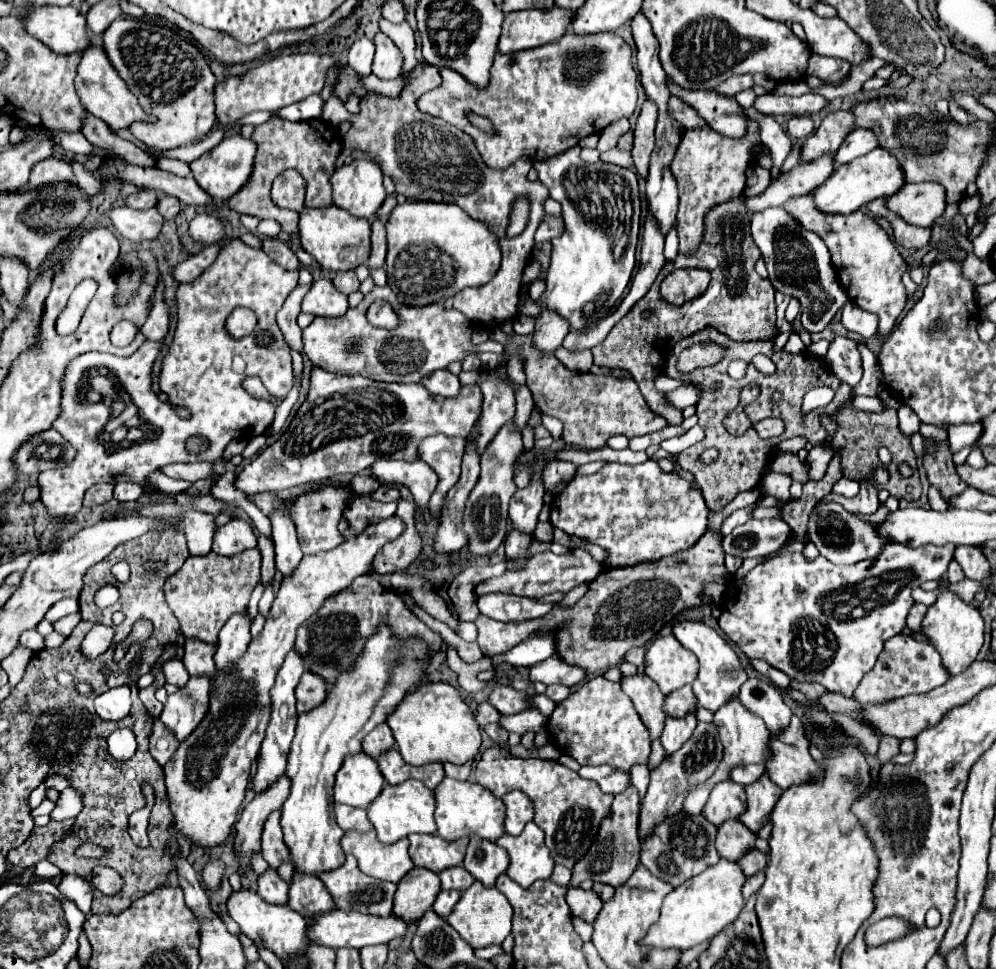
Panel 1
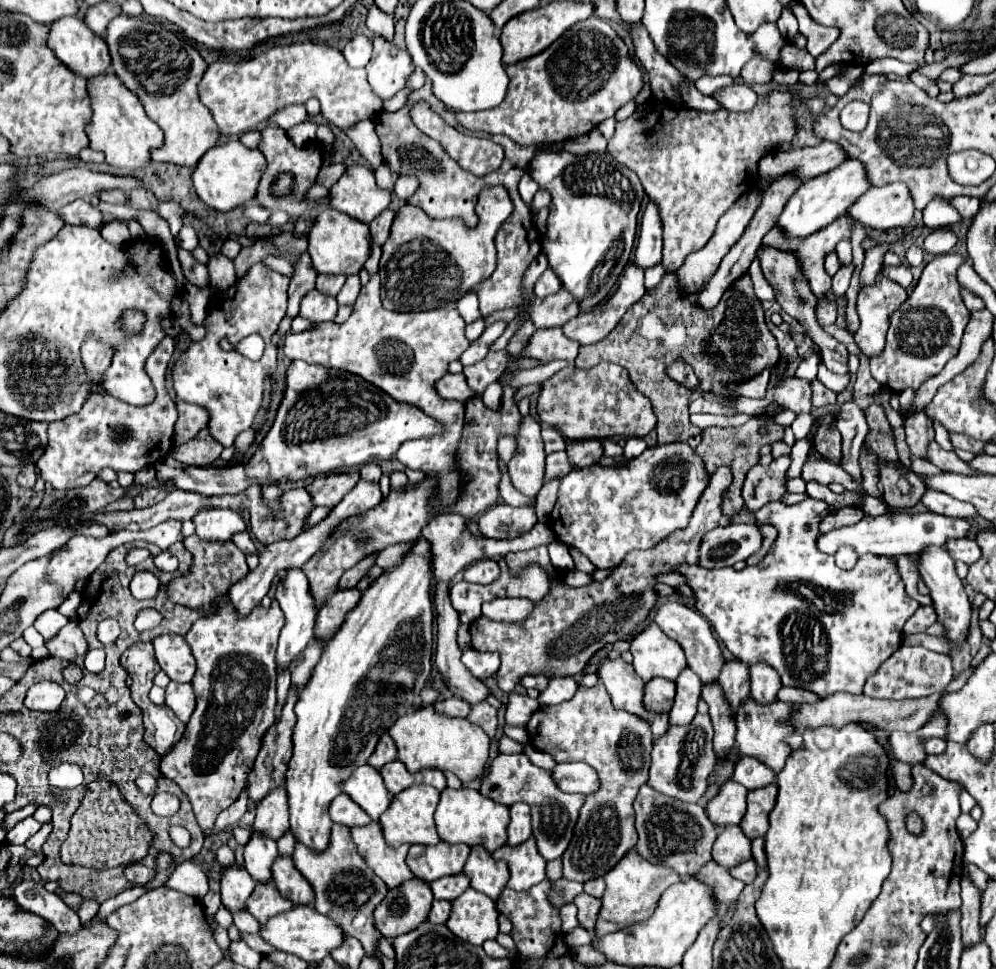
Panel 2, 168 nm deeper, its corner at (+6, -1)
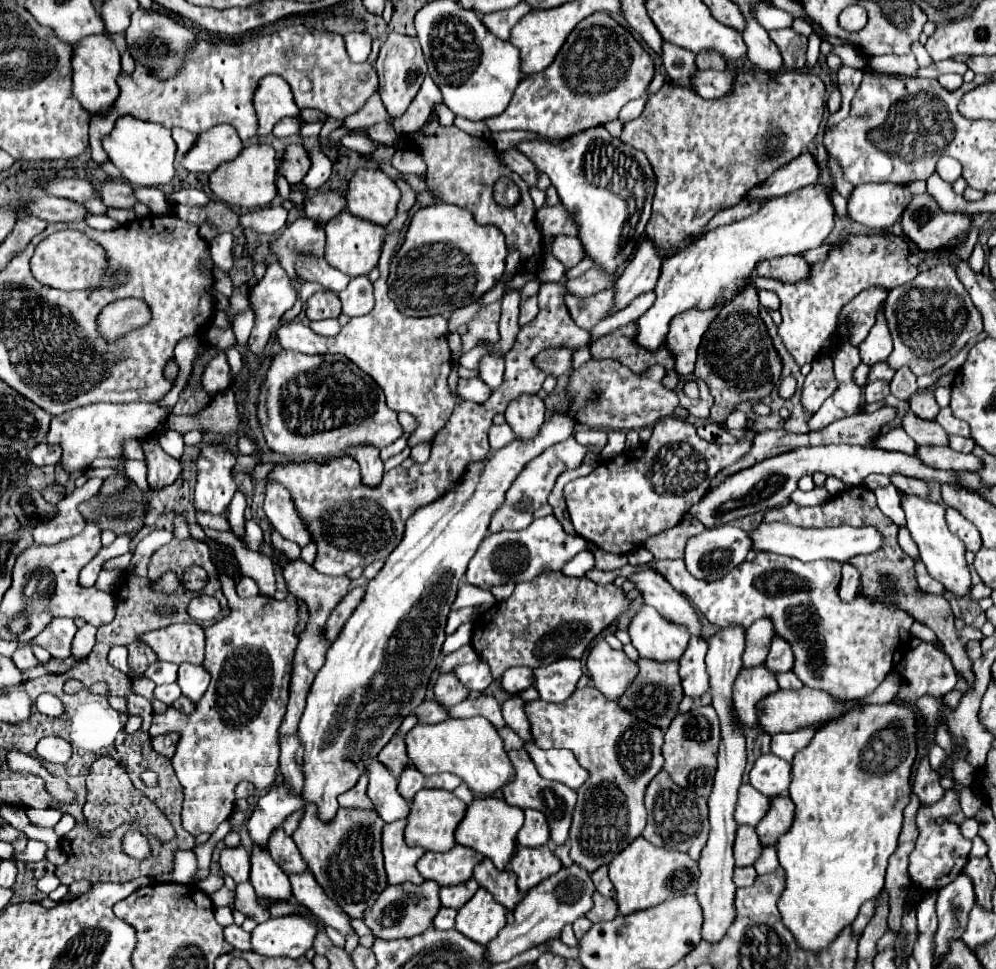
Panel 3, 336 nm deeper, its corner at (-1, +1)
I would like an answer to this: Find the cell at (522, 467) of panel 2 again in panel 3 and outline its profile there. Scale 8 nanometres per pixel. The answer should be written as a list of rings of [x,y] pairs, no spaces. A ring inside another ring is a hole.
[[[519,395],[505,409],[505,419],[517,437],[531,439],[545,421],[545,403],[537,395]]]

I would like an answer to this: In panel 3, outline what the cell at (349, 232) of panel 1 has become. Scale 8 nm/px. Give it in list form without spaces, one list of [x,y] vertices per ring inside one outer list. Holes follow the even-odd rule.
[[[343,211],[341,215],[333,217],[325,225],[325,233],[327,233],[325,259],[339,271],[347,273],[349,277],[359,277],[359,275],[367,275],[373,267],[377,267],[381,249],[383,249],[383,241],[385,241],[385,229],[381,225],[355,217],[355,215],[349,215],[349,211]]]

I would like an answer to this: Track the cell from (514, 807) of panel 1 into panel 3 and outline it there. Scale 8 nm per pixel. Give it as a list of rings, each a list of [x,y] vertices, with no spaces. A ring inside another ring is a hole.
[[[527,809],[525,823],[519,831],[519,845],[521,847],[543,847],[549,841],[549,823],[541,811]]]

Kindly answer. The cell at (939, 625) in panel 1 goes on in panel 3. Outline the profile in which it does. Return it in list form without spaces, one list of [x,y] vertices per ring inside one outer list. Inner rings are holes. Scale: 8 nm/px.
[[[905,495],[901,499],[901,507],[907,517],[907,529],[911,539],[919,547],[921,561],[925,563],[929,575],[945,585],[945,589],[953,591],[955,595],[965,595],[971,589],[971,575],[965,563],[965,545],[957,535],[953,535],[945,523],[945,509],[931,499],[921,499],[917,495]]]

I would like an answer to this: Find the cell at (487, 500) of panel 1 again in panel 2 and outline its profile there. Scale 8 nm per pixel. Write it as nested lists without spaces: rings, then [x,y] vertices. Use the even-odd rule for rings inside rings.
[[[492,383],[486,387],[482,401],[488,409],[502,409],[502,387],[498,383]]]

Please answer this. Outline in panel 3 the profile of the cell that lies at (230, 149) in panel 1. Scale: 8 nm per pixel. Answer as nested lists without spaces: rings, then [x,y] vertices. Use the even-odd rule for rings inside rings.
[[[257,143],[245,147],[241,155],[233,159],[233,163],[223,163],[223,167],[213,171],[209,175],[209,187],[227,205],[257,209],[257,207],[267,207],[277,197],[275,175],[277,175],[277,151],[271,145]]]

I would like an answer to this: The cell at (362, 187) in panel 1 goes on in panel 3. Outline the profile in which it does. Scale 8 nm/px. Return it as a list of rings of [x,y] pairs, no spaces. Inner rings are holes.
[[[359,169],[347,187],[347,209],[383,227],[397,215],[399,199],[399,187],[381,169]]]

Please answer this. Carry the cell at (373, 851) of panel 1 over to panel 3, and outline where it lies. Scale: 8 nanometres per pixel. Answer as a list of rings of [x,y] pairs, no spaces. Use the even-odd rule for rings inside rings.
[[[393,821],[383,827],[383,855],[385,855],[385,871],[389,885],[411,881],[421,885],[425,879],[417,871],[417,861],[423,857],[425,849],[409,847],[405,843],[405,821]]]

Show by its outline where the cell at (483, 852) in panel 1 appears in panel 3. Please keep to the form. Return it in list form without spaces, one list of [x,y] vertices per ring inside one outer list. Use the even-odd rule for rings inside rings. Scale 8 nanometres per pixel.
[[[483,859],[475,867],[473,877],[509,911],[513,911],[515,905],[523,899],[523,893],[517,889],[517,877],[511,871],[497,871],[497,867],[489,859]]]

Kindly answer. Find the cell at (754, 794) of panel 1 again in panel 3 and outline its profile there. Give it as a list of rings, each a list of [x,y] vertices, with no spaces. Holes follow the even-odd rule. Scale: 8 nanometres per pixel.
[[[775,797],[769,813],[755,827],[763,847],[777,845],[777,839],[789,831],[795,815],[795,803],[789,797]]]

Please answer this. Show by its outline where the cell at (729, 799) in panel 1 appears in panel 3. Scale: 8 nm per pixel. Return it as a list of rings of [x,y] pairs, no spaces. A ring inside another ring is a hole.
[[[741,785],[739,801],[737,801],[737,809],[735,809],[735,821],[739,825],[755,827],[765,817],[765,811],[769,811],[769,803],[771,803],[771,799],[761,795],[751,785]]]

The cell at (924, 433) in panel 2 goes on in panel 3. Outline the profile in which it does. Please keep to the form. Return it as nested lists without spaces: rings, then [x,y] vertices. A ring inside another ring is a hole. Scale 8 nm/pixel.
[[[915,391],[911,397],[909,397],[909,407],[911,411],[921,417],[921,419],[935,419],[937,417],[937,411],[939,411],[939,405],[933,397],[933,393],[929,391]]]

